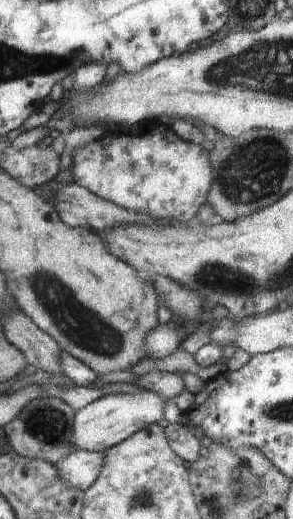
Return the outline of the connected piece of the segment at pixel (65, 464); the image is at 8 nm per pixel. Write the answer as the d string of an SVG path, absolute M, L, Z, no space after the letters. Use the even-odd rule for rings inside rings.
M79 449L61 460L57 464L57 468L59 468L65 484L84 492L97 480L104 463L104 457L105 453Z

